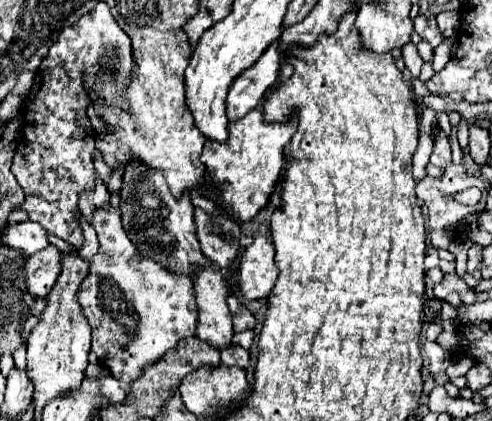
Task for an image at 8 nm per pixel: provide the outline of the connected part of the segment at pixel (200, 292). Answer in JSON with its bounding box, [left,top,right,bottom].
[195,263,233,349]

